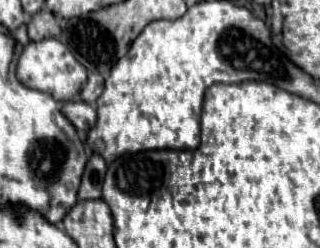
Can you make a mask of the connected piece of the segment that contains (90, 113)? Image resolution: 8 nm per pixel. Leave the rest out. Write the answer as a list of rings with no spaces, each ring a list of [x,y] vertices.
[[[73,100],[73,102],[65,102],[63,104],[63,114],[73,122],[73,126],[81,132],[89,132],[91,126],[95,126],[97,122],[97,114],[95,114],[95,106],[83,102],[83,100]]]

